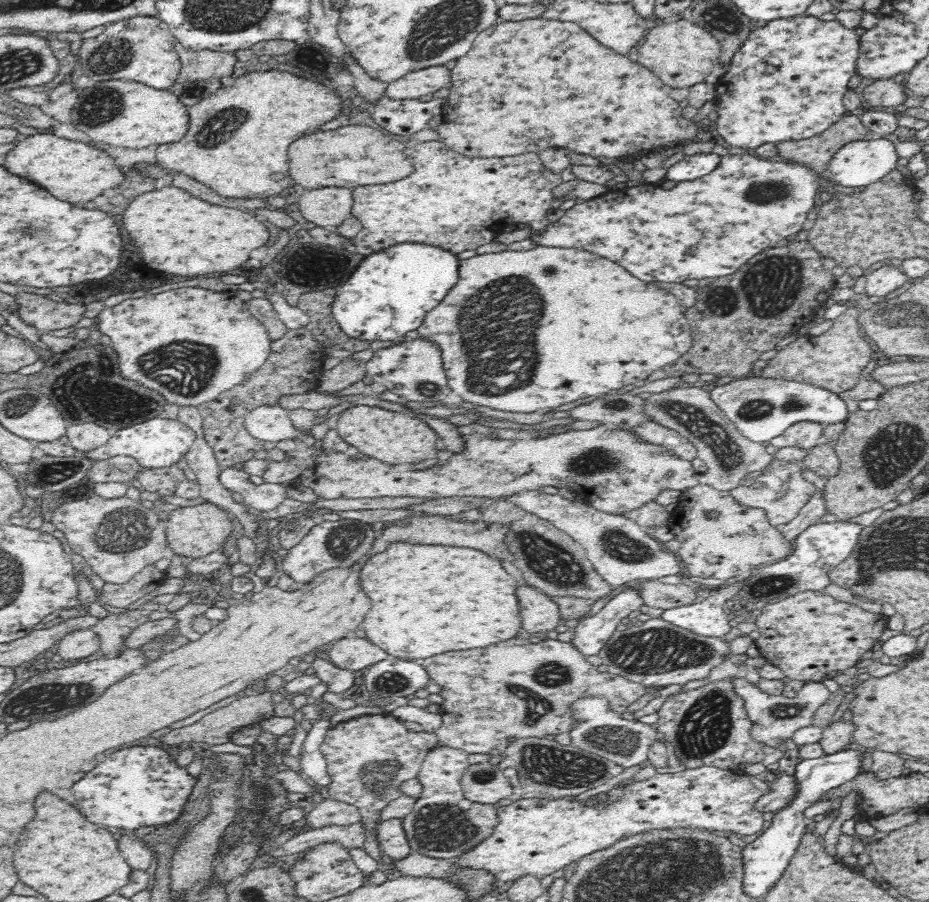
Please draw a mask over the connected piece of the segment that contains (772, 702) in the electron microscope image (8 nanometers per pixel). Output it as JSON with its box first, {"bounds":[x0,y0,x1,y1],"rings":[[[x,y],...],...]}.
{"bounds":[733,674,831,751],"rings":[[[742,674],[735,676],[733,683],[735,691],[744,699],[748,718],[753,722],[752,738],[763,742],[766,746],[773,746],[782,751],[785,750],[782,742],[788,740],[799,728],[812,725],[813,714],[831,695],[830,690],[822,681],[804,683],[793,698],[764,693],[757,686],[752,687],[752,684],[748,683]]]}

